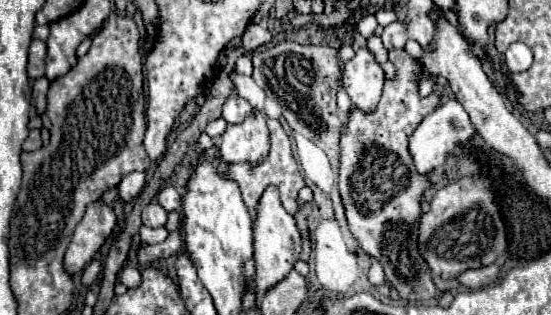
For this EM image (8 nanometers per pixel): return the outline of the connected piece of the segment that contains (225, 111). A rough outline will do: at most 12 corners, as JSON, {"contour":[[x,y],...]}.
{"contour":[[230,95],[222,107],[228,123],[242,123],[252,105],[246,99]]}

